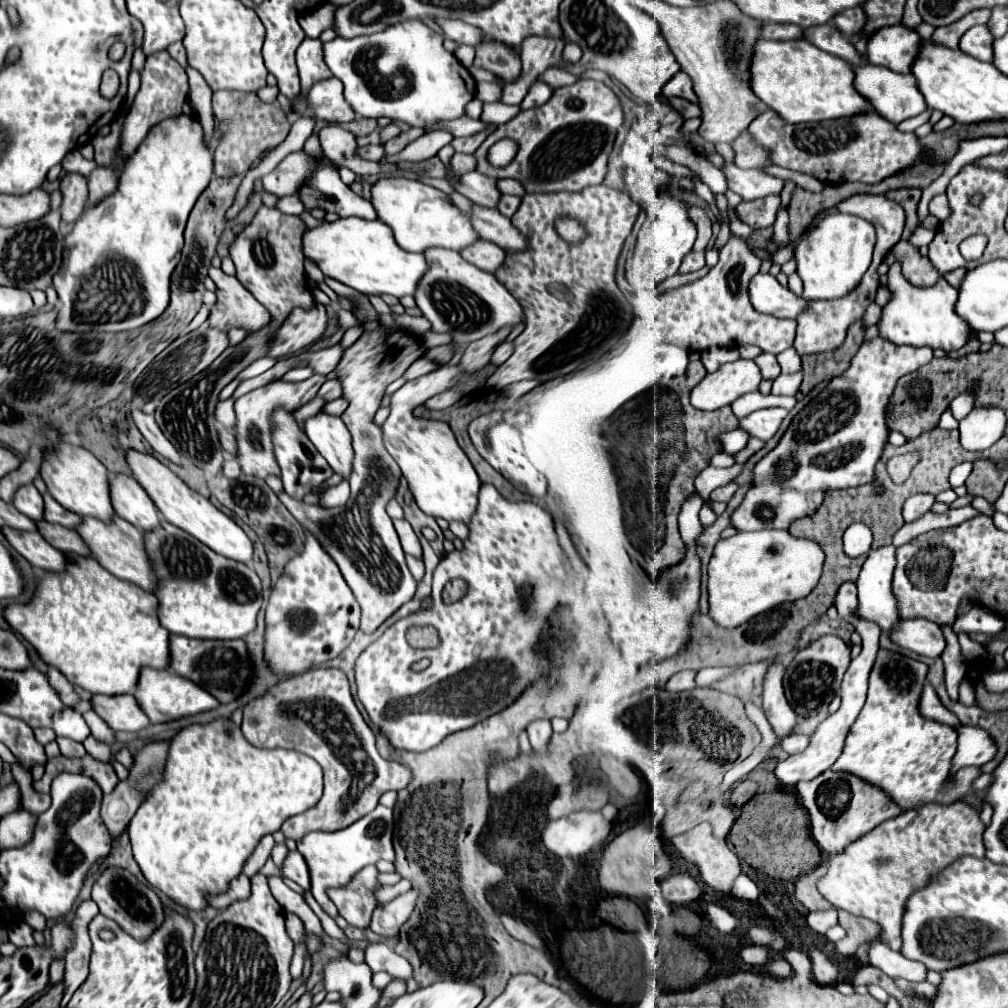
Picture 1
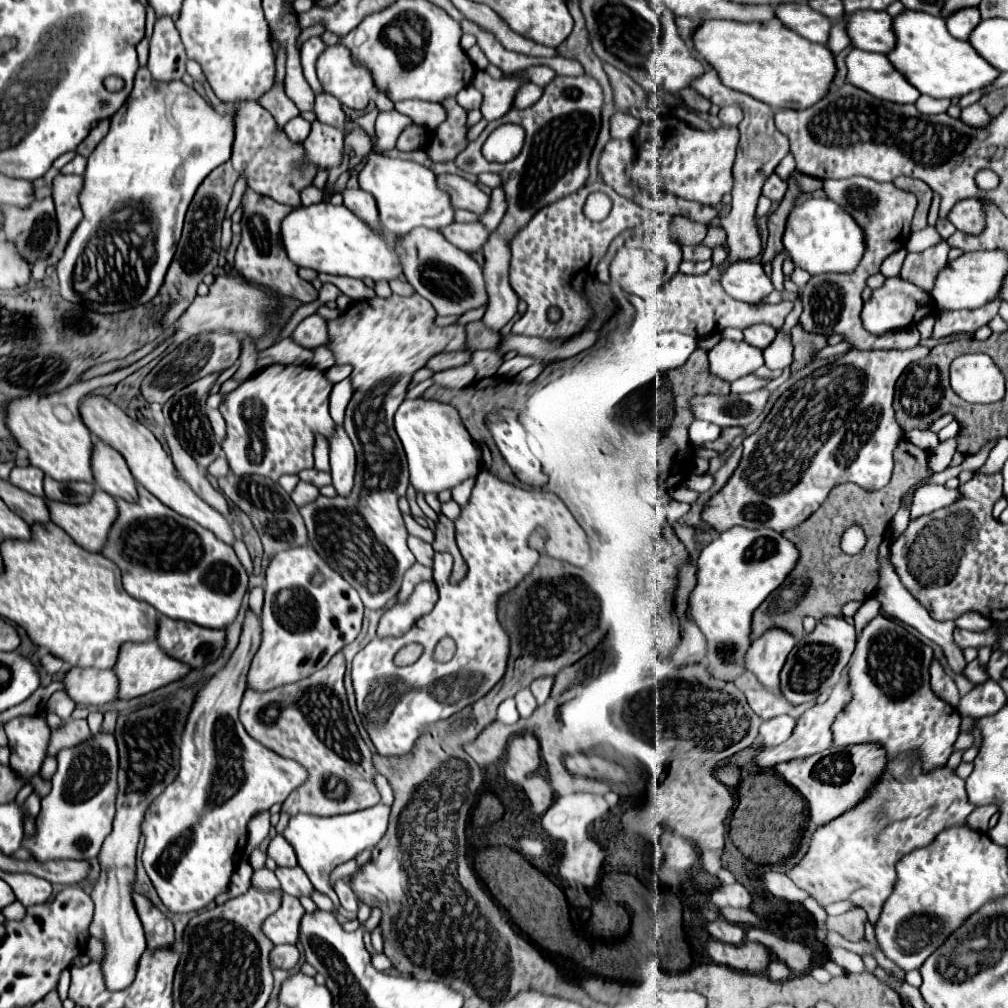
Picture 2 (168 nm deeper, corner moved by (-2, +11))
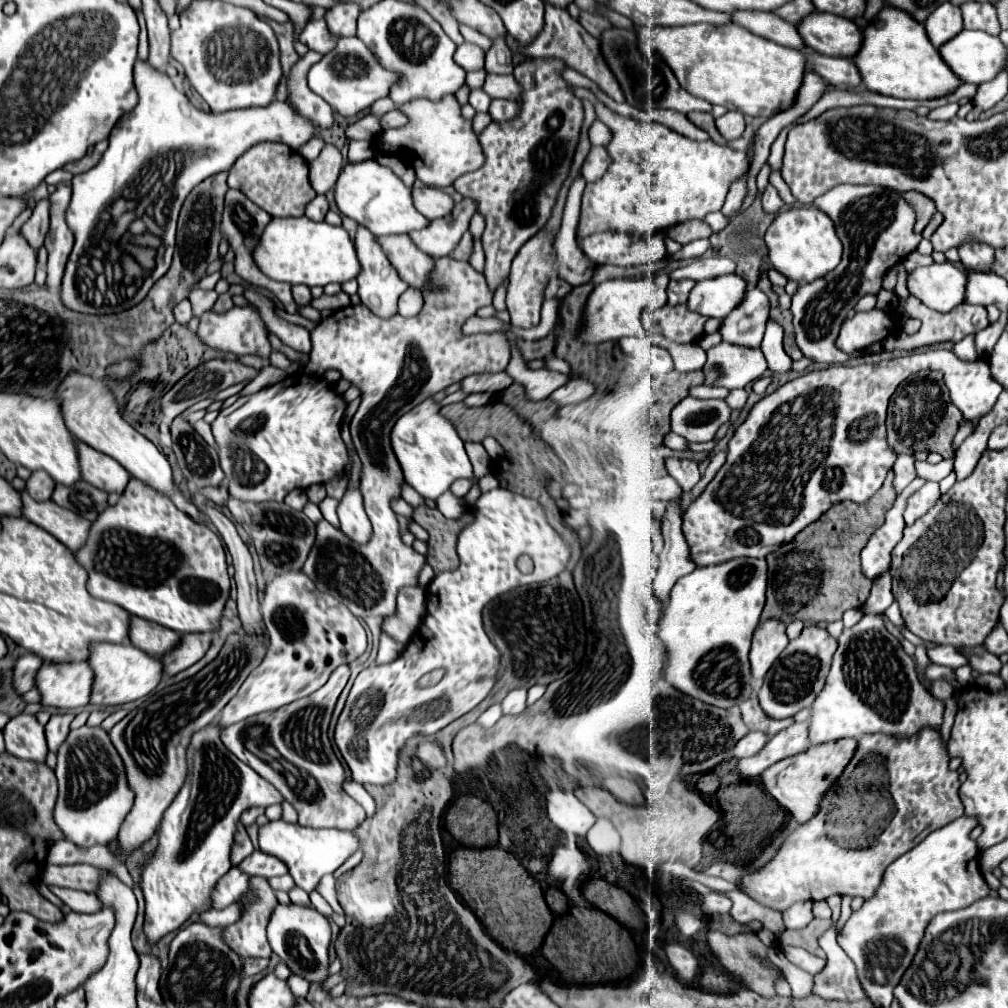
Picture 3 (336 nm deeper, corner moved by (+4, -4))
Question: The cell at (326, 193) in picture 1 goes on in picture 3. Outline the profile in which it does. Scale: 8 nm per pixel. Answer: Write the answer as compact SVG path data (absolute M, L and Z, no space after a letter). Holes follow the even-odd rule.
M362 226L356 232L356 252L358 252L358 262L362 264L362 272L356 278L358 280L358 296L360 296L362 304L366 308L370 308L370 312L374 312L380 318L390 318L390 316L398 314L398 306L396 304L398 304L400 294L408 290L408 284L392 268L392 264L388 262L386 254L382 252L382 248L374 242L374 236Z

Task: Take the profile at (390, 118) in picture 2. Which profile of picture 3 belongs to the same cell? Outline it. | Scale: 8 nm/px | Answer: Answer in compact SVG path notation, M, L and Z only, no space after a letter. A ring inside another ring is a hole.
M442 96L438 102L430 100L412 100L410 104L402 104L400 112L406 112L408 124L394 130L384 130L378 146L418 170L418 180L426 186L446 188L452 182L484 164L484 154L478 141L478 136L472 129L472 121L466 120L460 114L460 104L456 96Z

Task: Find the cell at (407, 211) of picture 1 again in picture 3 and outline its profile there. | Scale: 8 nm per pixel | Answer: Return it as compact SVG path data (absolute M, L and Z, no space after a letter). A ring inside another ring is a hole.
M376 160L344 164L334 186L334 200L340 214L356 220L374 236L408 234L410 230L420 230L428 224L428 220L412 204L412 190L406 188L390 168L378 164Z

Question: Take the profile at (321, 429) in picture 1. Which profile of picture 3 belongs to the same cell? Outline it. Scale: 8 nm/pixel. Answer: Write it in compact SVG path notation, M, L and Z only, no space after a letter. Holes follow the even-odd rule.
M348 486L344 498L340 500L338 516L340 516L340 530L346 536L350 536L350 540L366 544L372 528L370 528L370 518L366 516L362 506L362 494L358 490Z

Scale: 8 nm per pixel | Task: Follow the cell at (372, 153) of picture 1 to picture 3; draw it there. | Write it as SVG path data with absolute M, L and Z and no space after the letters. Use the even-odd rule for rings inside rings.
M312 138L308 144L304 144L298 152L300 152L300 156L304 158L304 160L314 160L318 154L320 154L320 150L324 148L324 140L322 138Z

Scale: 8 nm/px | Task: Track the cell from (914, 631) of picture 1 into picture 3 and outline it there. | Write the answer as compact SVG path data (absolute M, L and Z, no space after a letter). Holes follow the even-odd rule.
M984 646L964 650L962 654L964 654L964 656L968 656L970 666L972 666L974 670L978 670L980 674L998 674L998 672L1000 672L1000 668L1002 668L1002 662L998 660L998 656L990 654Z

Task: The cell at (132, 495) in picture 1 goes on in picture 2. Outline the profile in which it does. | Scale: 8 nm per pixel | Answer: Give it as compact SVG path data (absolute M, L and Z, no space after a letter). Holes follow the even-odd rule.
M96 443L92 453L92 471L96 485L112 497L124 501L138 501L136 481L124 457L106 443Z

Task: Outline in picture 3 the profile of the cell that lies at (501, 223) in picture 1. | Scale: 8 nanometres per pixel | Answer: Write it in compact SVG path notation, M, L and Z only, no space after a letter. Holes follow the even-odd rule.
M422 186L422 188L412 188L412 192L414 192L414 206L428 220L448 216L452 212L452 208L454 208L452 198L440 188Z

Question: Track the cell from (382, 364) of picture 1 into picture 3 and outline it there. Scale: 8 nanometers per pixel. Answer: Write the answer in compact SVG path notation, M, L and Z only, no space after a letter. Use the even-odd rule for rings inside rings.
M446 256L446 258L436 258L434 280L438 280L438 284L442 284L442 292L426 292L424 308L414 318L404 318L400 314L396 314L388 320L382 320L382 318L374 316L364 304L358 304L358 306L348 306L348 308L332 312L328 318L324 318L312 330L312 352L310 352L308 364L304 366L306 372L310 372L314 376L322 376L326 370L336 368L342 372L342 378L346 378L350 384L354 384L362 390L362 404L350 422L350 432L352 432L356 450L362 458L362 466L364 466L360 492L364 498L364 510L374 526L374 536L364 546L354 544L346 534L342 534L330 522L322 520L322 522L318 522L316 544L314 544L302 572L306 572L306 576L310 576L310 580L314 580L318 590L322 590L330 596L336 596L338 602L346 604L356 618L394 616L398 590L404 588L406 584L418 586L418 574L420 574L422 566L426 564L424 556L420 556L418 552L414 552L414 548L406 546L400 540L398 520L396 520L396 514L390 506L390 500L400 496L400 486L404 480L400 464L398 464L398 460L392 452L392 446L390 446L392 426L410 408L418 406L426 398L442 392L450 384L456 384L472 374L502 372L510 360L510 346L508 346L506 334L502 334L502 332L476 334L476 336L462 334L462 324L466 322L466 318L476 314L478 308L492 304L492 292L488 290L486 278L480 272L476 272L468 262L450 260Z

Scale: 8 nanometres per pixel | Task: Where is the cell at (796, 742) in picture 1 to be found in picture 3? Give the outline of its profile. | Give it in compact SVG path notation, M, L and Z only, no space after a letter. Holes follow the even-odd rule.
M748 732L742 740L738 740L738 744L734 746L734 758L746 758L746 756L754 756L764 744L766 744L768 736L762 732Z

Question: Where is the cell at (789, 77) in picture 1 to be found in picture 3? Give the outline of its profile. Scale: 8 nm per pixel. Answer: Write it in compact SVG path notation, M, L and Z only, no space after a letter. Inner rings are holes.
M690 24L682 28L638 28L646 56L658 54L674 72L680 86L710 104L738 110L746 116L770 118L792 106L804 78L806 58L798 50L778 46L738 24Z

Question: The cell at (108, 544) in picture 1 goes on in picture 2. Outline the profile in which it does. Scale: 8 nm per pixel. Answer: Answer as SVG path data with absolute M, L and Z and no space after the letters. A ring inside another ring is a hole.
M96 489L94 495L90 497L88 503L84 505L68 505L68 503L60 503L60 501L48 501L46 499L46 505L50 509L50 515L52 515L52 521L66 529L70 533L72 539L76 539L80 543L80 547L84 547L86 551L90 553L100 553L104 549L104 543L108 541L108 533L118 517L118 505L116 505L116 499L110 497L106 491L102 489Z

